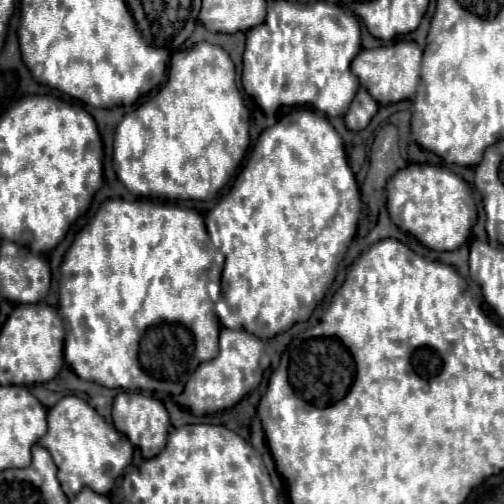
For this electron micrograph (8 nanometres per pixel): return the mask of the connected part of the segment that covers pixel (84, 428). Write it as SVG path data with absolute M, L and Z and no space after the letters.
M66 395L48 409L48 431L38 443L50 451L58 467L62 490L68 499L74 497L82 487L90 487L96 493L108 495L116 479L130 465L134 453L130 441L126 441L126 437L122 437L114 425L106 423L96 409L76 395Z

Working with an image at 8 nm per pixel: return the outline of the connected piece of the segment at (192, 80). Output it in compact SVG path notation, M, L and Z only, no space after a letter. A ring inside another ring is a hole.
M196 43L170 59L164 87L136 111L128 113L114 135L114 167L124 187L138 197L150 199L214 199L240 165L248 145L250 123L242 93L236 87L236 69L230 55L212 43Z

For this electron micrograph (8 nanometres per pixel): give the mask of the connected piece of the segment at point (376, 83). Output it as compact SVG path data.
M398 41L396 45L362 49L352 61L352 73L360 79L360 85L370 91L378 105L390 105L410 99L416 93L420 81L420 61L422 49L414 41Z

